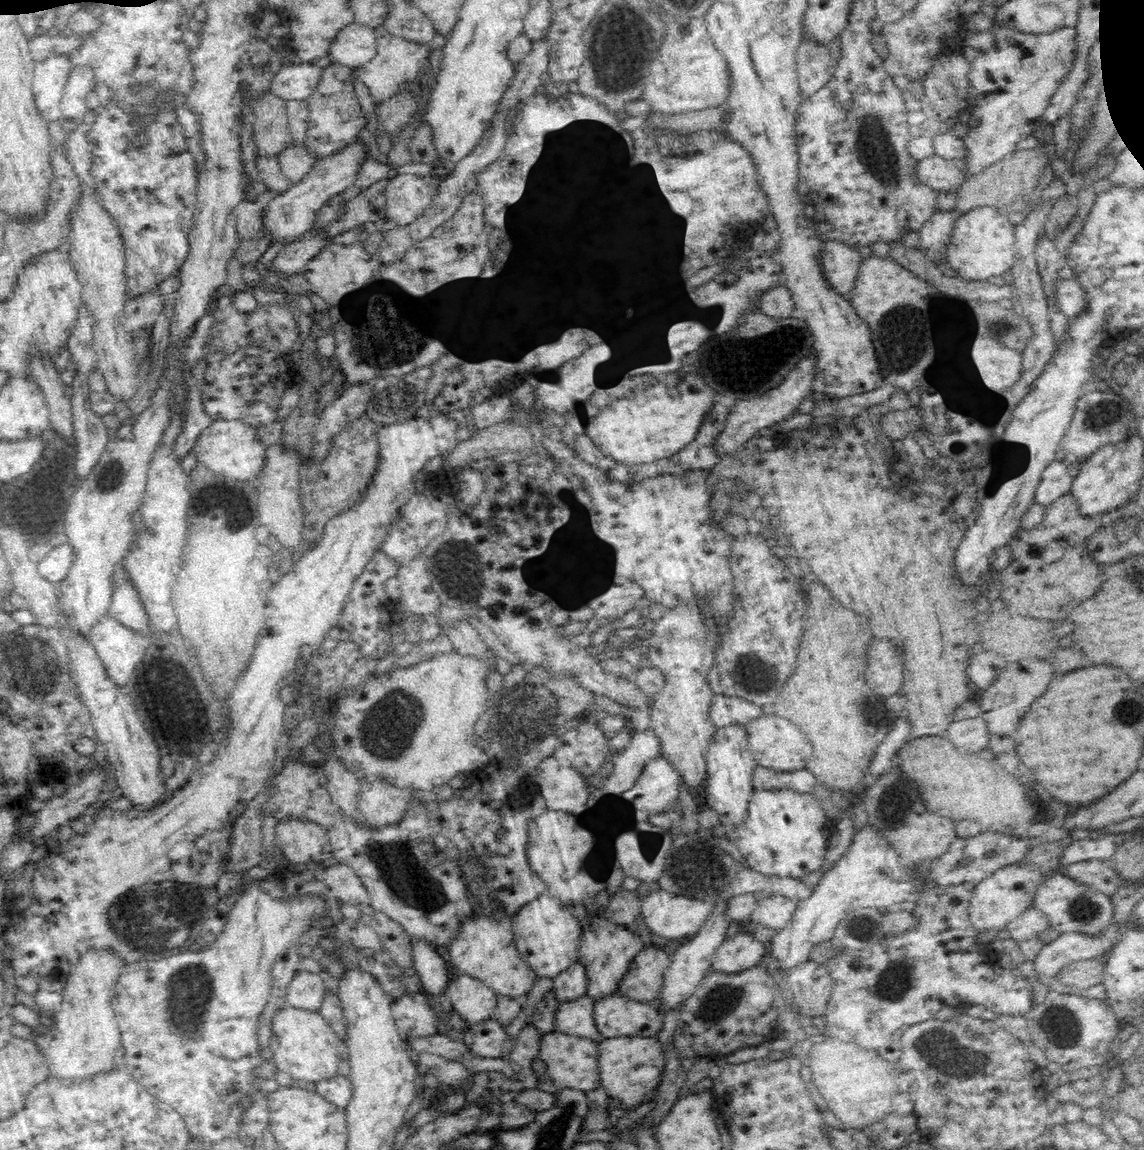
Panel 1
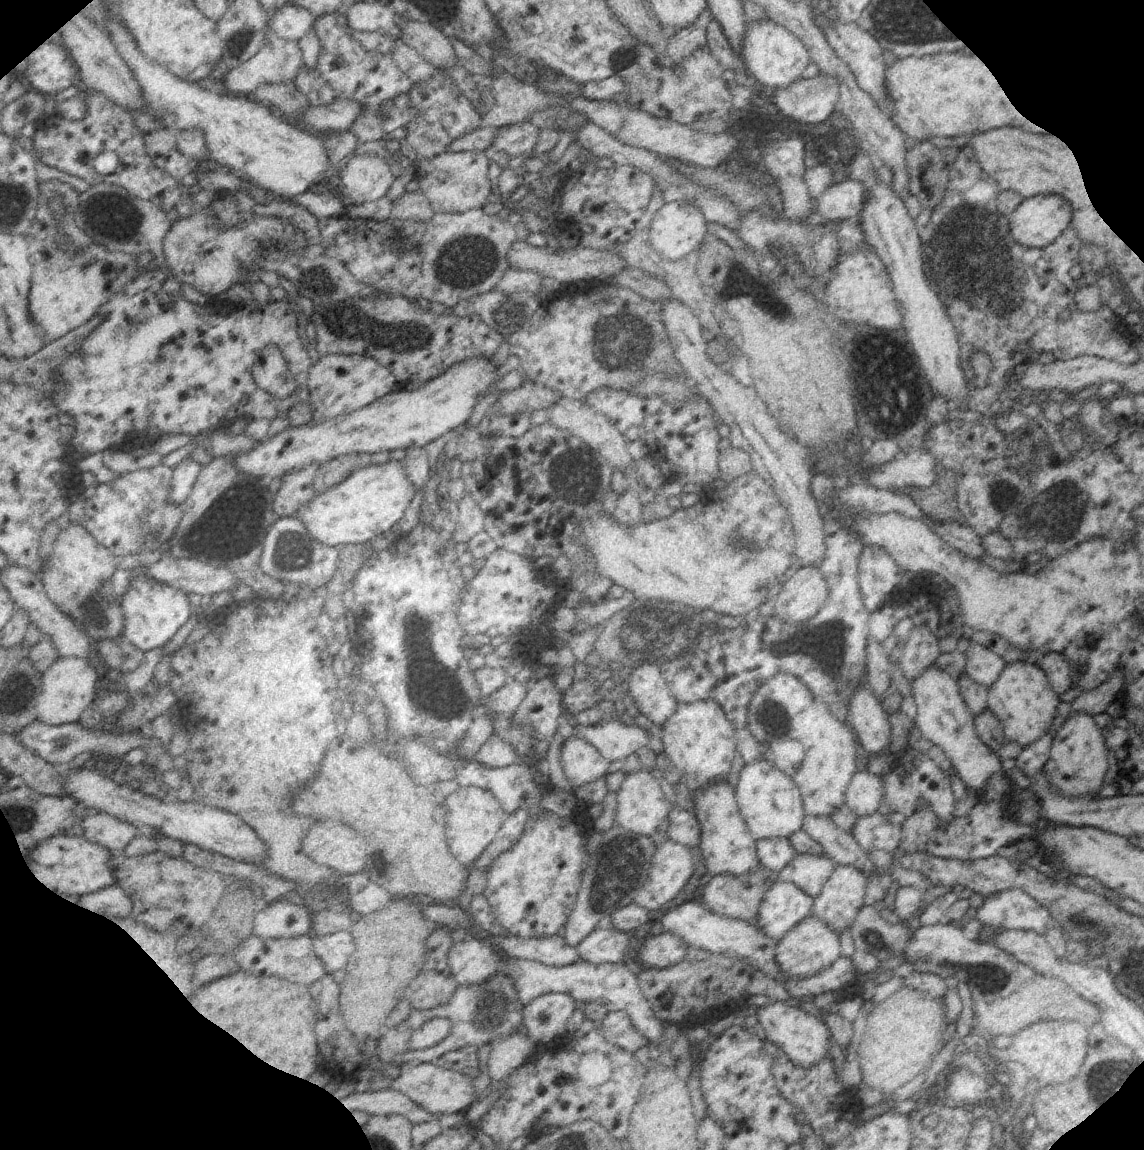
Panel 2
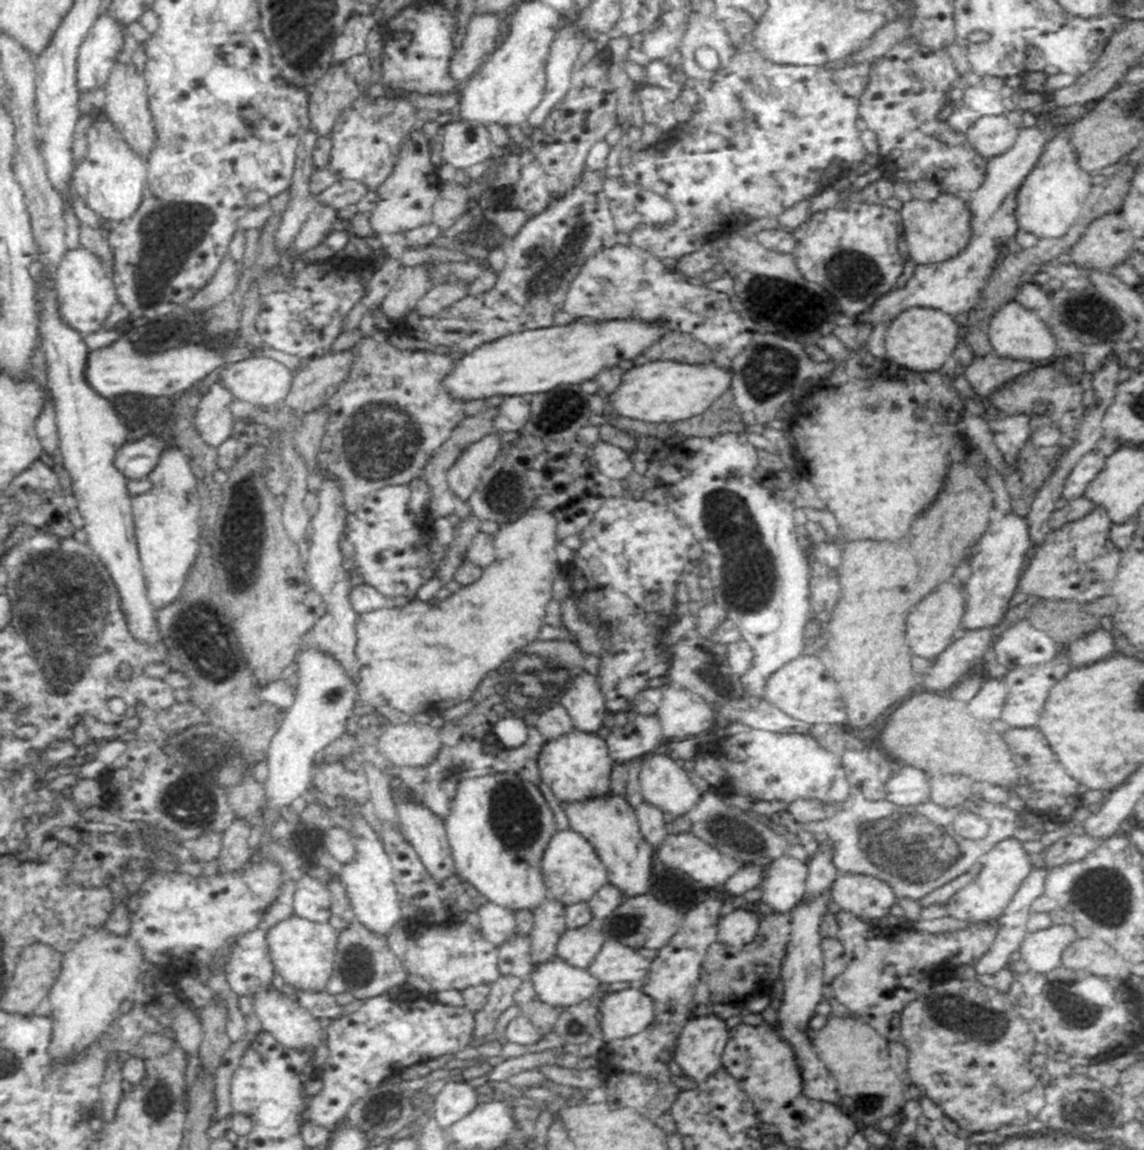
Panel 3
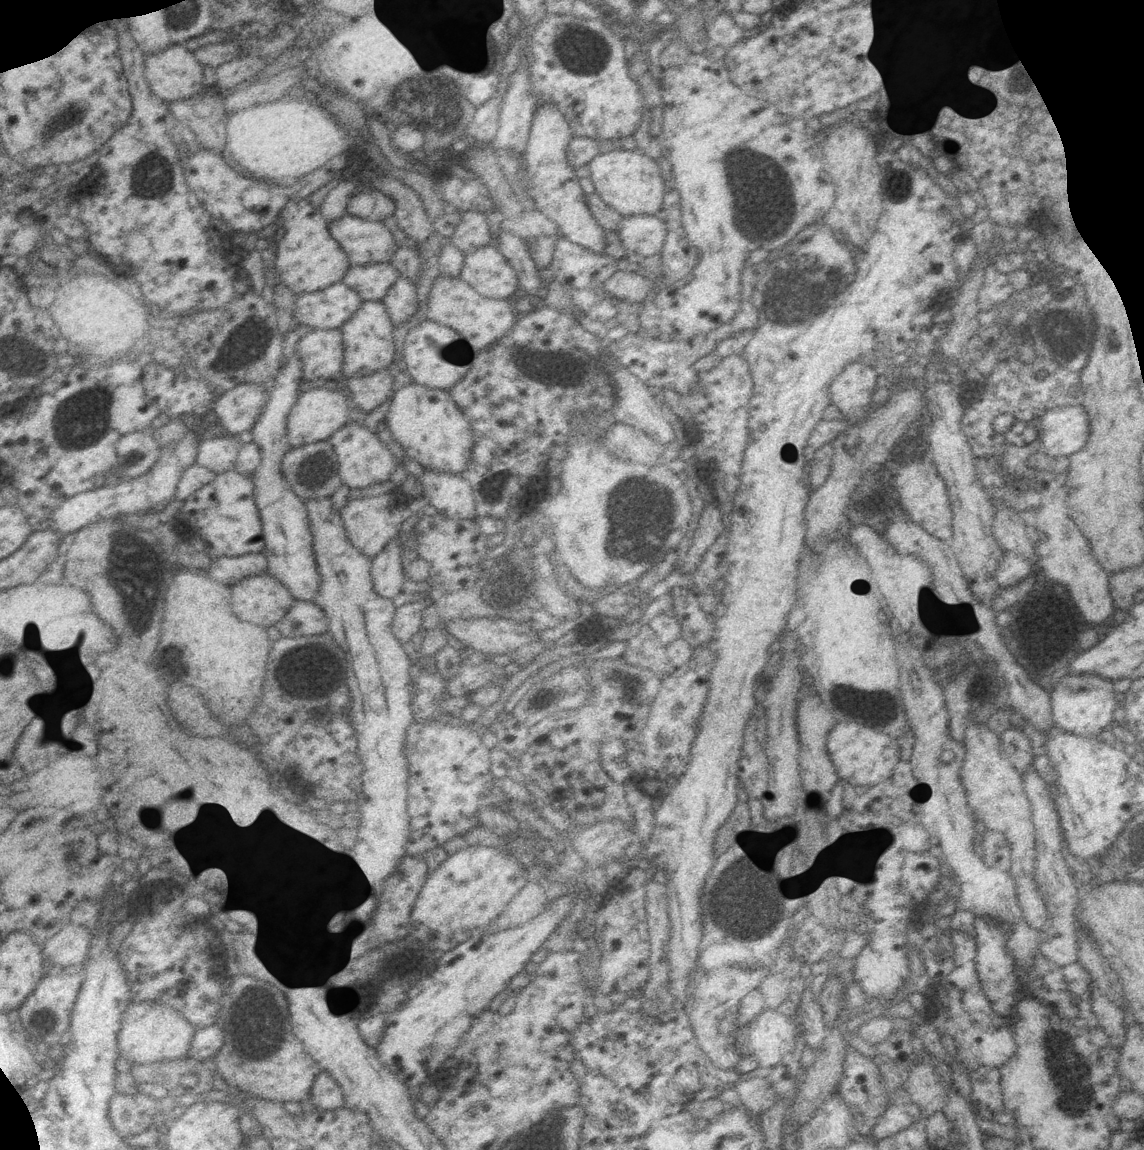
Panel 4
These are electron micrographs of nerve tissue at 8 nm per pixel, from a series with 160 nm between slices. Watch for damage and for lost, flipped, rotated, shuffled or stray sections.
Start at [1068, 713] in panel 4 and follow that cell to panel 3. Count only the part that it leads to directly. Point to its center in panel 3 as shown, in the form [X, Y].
[85, 296]

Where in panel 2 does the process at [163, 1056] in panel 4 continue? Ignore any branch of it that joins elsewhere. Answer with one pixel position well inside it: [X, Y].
[68, 690]

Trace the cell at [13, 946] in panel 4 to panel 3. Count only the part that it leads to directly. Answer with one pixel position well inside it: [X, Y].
[1133, 474]

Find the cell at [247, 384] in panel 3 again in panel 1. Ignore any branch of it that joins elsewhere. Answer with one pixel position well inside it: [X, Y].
[232, 449]

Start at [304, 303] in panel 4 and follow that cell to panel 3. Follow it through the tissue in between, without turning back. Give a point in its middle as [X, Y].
[614, 963]

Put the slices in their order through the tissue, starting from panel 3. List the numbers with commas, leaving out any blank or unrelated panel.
3, 2, 1, 4

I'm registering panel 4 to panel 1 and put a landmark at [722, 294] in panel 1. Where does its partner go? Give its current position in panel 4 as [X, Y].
[442, 1026]

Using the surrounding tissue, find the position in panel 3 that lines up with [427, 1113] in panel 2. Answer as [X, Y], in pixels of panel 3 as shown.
[1031, 890]

